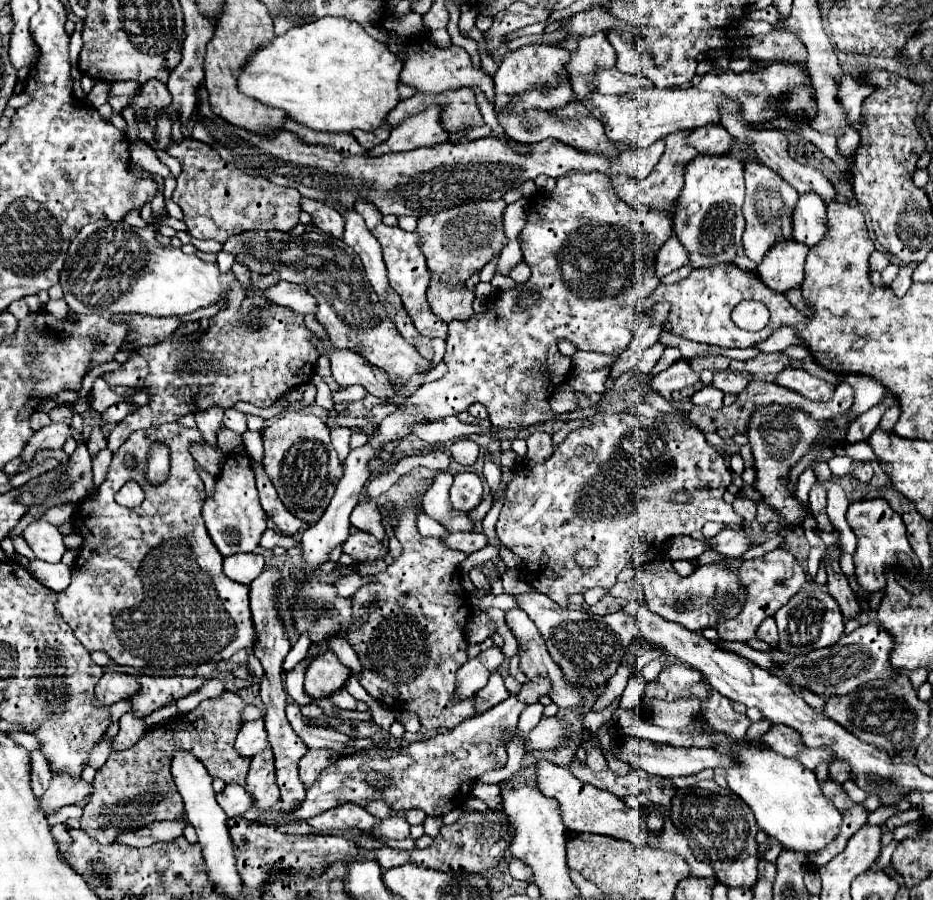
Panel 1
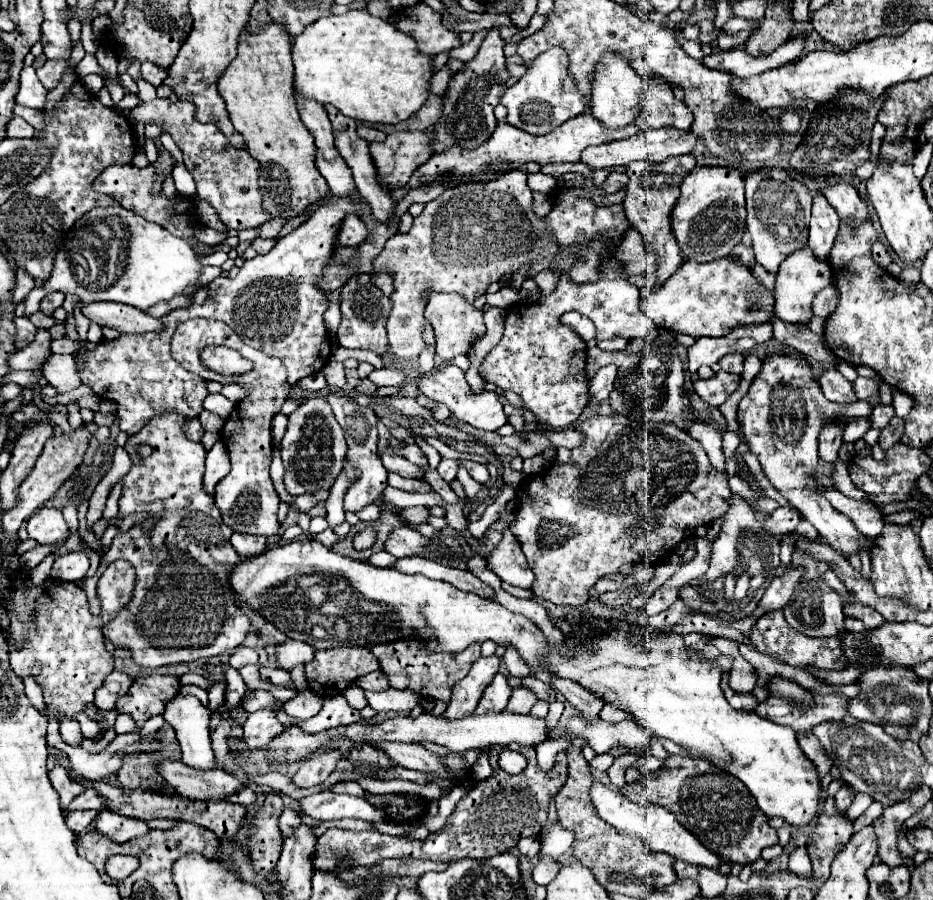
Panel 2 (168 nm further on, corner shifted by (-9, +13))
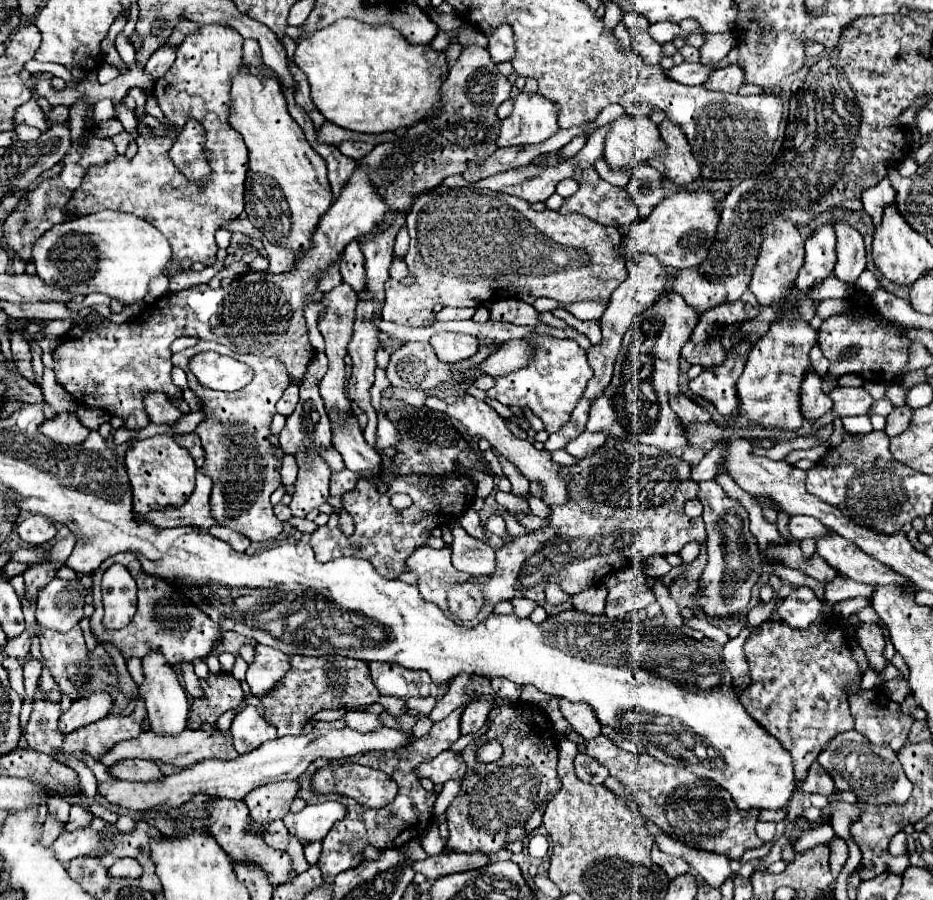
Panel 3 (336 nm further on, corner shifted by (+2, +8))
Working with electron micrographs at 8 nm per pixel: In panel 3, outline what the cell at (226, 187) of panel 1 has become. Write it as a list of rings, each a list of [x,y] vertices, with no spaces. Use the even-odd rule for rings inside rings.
[[[189,119],[179,131],[173,147],[169,149],[169,157],[191,181],[201,181],[213,173],[205,157],[205,129],[201,129],[201,123],[193,119]]]

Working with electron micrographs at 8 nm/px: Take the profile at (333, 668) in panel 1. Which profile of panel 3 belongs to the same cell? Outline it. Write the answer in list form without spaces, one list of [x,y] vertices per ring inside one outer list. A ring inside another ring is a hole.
[[[289,657],[291,669],[287,675],[261,697],[265,705],[265,719],[283,735],[303,735],[303,725],[321,709],[353,709],[375,703],[379,697],[377,687],[369,677],[369,667],[365,661],[349,657]]]

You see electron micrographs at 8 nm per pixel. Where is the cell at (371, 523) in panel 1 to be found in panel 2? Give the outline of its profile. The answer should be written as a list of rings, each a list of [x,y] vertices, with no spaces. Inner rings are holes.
[[[330,392],[328,402],[334,410],[334,416],[336,416],[338,424],[342,426],[342,430],[346,434],[346,442],[348,442],[346,462],[350,462],[356,468],[356,474],[358,474],[358,480],[350,486],[350,490],[344,496],[344,510],[358,512],[364,506],[376,502],[376,498],[380,498],[384,488],[386,488],[386,474],[388,472],[382,466],[382,460],[378,456],[378,446],[376,446],[376,438],[378,438],[376,422],[378,422],[378,418],[376,418],[376,414],[370,406],[360,406],[350,396],[346,396],[342,392]]]

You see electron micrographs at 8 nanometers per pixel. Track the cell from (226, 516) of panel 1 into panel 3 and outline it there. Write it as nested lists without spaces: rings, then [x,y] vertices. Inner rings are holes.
[[[199,339],[197,345],[175,353],[171,361],[175,367],[181,367],[187,373],[189,387],[203,399],[203,411],[207,413],[207,417],[197,425],[197,435],[201,437],[201,443],[207,455],[203,471],[213,479],[213,491],[211,491],[213,519],[217,521],[217,525],[229,527],[249,537],[251,541],[275,539],[283,531],[283,523],[275,517],[269,497],[281,483],[281,477],[279,477],[281,461],[273,457],[271,443],[269,443],[269,425],[275,415],[275,403],[279,401],[279,397],[283,395],[283,391],[291,381],[285,371],[285,365],[275,357],[239,355],[221,343],[205,341],[205,339]],[[199,351],[217,351],[247,363],[255,371],[251,385],[235,393],[213,391],[203,387],[201,383],[197,383],[195,375],[187,367],[189,359]]]

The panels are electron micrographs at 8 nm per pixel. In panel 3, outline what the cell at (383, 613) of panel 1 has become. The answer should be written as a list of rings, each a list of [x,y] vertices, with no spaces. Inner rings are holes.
[[[369,663],[371,679],[381,695],[395,695],[401,699],[407,697],[443,697],[449,691],[449,685],[437,685],[431,681],[429,673],[405,669],[401,665],[389,663]]]

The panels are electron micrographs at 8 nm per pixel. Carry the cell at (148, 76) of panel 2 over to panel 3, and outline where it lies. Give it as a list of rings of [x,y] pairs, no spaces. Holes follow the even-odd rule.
[[[163,47],[163,49],[157,49],[151,57],[149,57],[149,63],[145,63],[143,71],[151,77],[151,79],[161,79],[167,69],[173,65],[175,61],[175,47]]]

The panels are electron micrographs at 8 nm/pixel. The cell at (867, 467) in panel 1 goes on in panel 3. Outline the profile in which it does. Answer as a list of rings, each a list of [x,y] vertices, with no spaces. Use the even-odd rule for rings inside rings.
[[[897,407],[891,411],[891,415],[887,417],[887,425],[885,425],[885,433],[889,433],[889,437],[897,437],[901,431],[907,429],[911,419],[911,409],[909,407]]]

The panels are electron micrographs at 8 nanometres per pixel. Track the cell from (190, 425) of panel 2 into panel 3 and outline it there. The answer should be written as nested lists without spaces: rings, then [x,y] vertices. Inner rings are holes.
[[[147,393],[145,409],[155,425],[173,425],[183,417],[183,411],[179,411],[163,393]]]

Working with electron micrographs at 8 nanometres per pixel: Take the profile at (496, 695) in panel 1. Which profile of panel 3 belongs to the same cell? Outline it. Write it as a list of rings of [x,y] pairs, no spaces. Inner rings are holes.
[[[481,695],[477,697],[477,701],[469,703],[465,707],[465,713],[461,715],[461,735],[481,731],[487,723],[491,709],[493,709],[493,695]]]

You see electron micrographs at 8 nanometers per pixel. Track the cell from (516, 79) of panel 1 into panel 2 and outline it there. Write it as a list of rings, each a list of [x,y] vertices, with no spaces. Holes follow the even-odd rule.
[[[550,48],[548,52],[540,54],[528,72],[506,90],[502,104],[508,108],[506,122],[534,136],[548,134],[566,120],[584,114],[586,110],[590,112],[588,102],[584,96],[580,96],[574,80],[568,76],[568,56],[564,56],[562,48]]]

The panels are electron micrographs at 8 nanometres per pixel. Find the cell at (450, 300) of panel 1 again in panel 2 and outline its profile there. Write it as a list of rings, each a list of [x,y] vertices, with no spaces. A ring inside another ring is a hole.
[[[432,294],[430,302],[426,306],[424,312],[426,320],[434,326],[436,332],[436,356],[442,360],[452,360],[460,354],[466,354],[468,348],[472,346],[472,342],[480,340],[486,332],[484,320],[482,320],[482,312],[476,310],[472,304],[468,304],[466,300],[460,300],[460,296],[456,294]]]

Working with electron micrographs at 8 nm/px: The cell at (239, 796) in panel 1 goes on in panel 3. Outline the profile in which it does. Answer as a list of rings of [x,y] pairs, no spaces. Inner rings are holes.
[[[125,759],[109,767],[109,773],[123,781],[163,781],[161,769],[153,761],[143,759]]]

